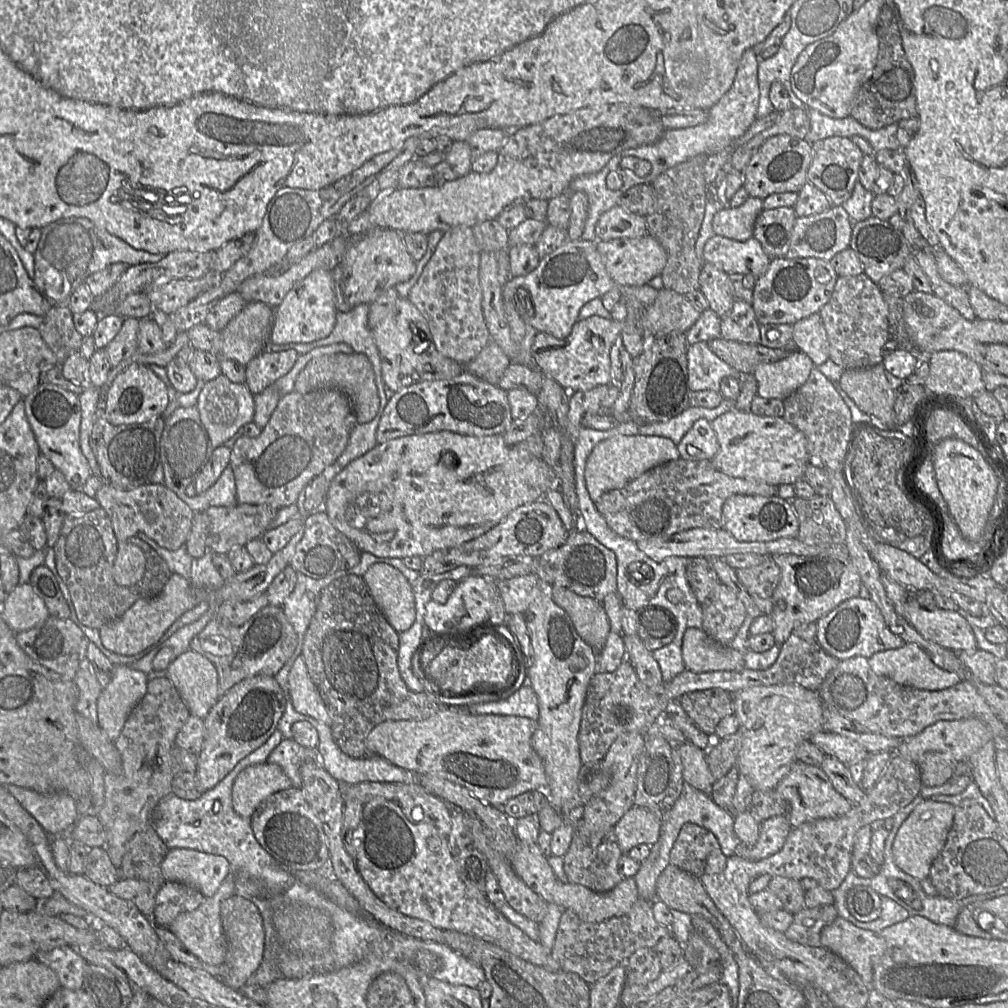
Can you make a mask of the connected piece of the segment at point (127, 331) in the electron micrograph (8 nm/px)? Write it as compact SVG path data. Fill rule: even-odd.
M124 318L121 329L104 349L111 367L131 358L137 352L139 320Z

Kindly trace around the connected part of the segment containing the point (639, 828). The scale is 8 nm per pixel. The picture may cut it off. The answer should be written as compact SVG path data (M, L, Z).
M633 806L613 829L616 842L623 854L639 844L655 844L660 836L661 820L657 812Z

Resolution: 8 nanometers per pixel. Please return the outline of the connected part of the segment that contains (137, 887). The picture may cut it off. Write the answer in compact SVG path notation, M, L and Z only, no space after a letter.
M121 878L108 890L118 898L132 902L144 917L151 919L159 888L144 880Z

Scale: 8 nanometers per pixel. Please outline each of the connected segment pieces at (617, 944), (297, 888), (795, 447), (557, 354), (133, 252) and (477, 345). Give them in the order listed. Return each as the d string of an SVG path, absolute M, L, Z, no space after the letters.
M638 897L629 912L599 923L583 921L571 909L563 912L551 953L561 969L577 974L589 985L607 975L640 948L653 948L660 939L671 936L669 927L659 924L653 915L652 902Z
M361 552L360 562L355 567L348 570L338 569L321 579L297 572L295 588L281 606L297 633L298 643L291 657L274 676L285 697L285 710L277 729L262 746L242 759L224 779L212 789L201 793L197 799L184 800L169 793L158 802L154 810L157 818L153 818L152 825L168 849L188 848L226 858L230 874L234 878L234 895L251 902L257 909L265 930L264 958L246 984L265 988L279 978L302 979L315 974L329 974L351 966L370 954L384 954L400 962L419 978L435 978L452 985L471 988L477 988L485 981L484 970L479 965L450 947L402 935L370 916L353 915L315 889L301 883L292 871L281 867L261 847L254 836L251 818L240 816L233 808L232 788L237 775L248 766L267 762L271 752L284 738L292 738L293 724L302 720L317 729L319 744L316 750L321 756L322 766L339 783L351 785L361 782L415 782L414 772L398 767L377 754L360 759L346 755L335 743L330 726L297 712L290 696L289 672L296 658L301 655L305 633L315 614L322 590L346 575L363 576L375 563L386 563L395 567L411 585L422 572L407 568L402 558L377 557L369 552Z
M735 409L711 423L719 450L711 460L724 474L734 478L753 479L770 485L794 485L804 477L806 466L813 460L805 435L780 417L758 416Z
M592 316L579 319L564 339L538 333L532 345L535 366L545 377L551 378L570 392L589 391L601 385L609 385L612 383L610 350L620 337L622 328L621 321Z
M63 218L41 228L41 236L33 253L35 264L33 281L51 306L68 306L73 291L95 272L114 263L134 266L157 262L165 255L167 254L154 254L135 249L86 218Z
M472 228L447 230L407 297L426 318L437 351L461 364L475 359L491 341L482 310L480 253Z

